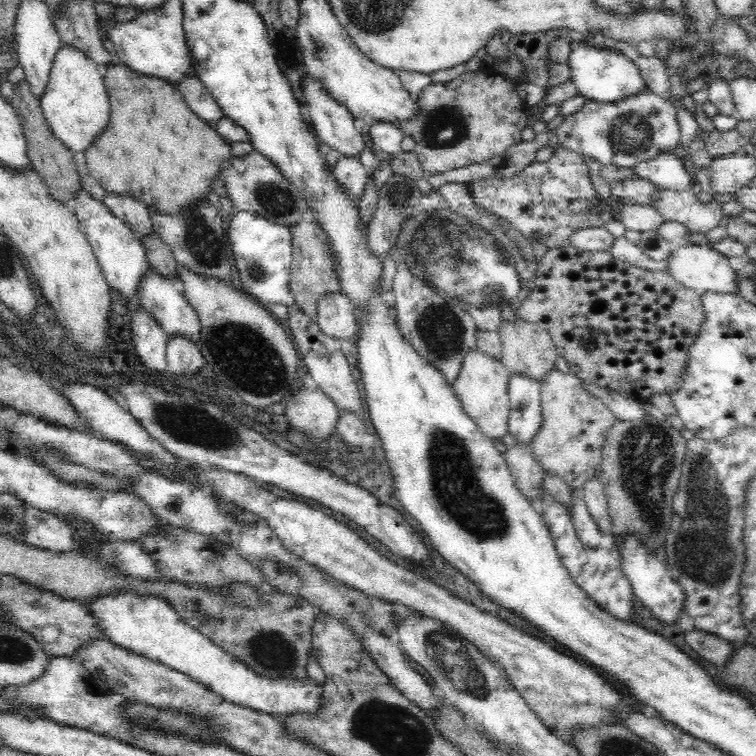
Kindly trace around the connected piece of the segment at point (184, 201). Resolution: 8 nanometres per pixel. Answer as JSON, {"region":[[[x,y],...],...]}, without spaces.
{"region":[[[114,62],[102,72],[110,98],[110,122],[104,128],[104,134],[100,134],[100,138],[96,138],[86,150],[90,176],[94,176],[108,194],[116,194],[118,198],[136,198],[158,214],[190,214],[200,202],[208,200],[206,194],[212,190],[212,182],[232,160],[232,146],[212,126],[200,120],[198,114],[190,110],[184,94],[166,80],[146,78],[122,62]]]}

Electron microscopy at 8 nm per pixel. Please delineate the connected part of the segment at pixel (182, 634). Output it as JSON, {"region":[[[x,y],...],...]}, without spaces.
{"region":[[[106,594],[94,602],[84,604],[90,614],[100,622],[100,630],[106,638],[122,648],[128,648],[134,654],[156,660],[170,666],[182,674],[188,674],[192,680],[208,686],[212,692],[220,694],[224,702],[238,704],[270,716],[296,716],[296,714],[314,714],[322,706],[322,688],[310,678],[304,682],[298,680],[270,680],[256,676],[254,670],[248,670],[246,664],[232,658],[232,654],[220,650],[212,640],[194,628],[186,626],[174,610],[170,610],[164,598],[136,596],[136,594]]]}

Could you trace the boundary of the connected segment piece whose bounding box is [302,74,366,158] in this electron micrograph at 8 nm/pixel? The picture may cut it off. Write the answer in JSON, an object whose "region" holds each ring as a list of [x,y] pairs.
{"region":[[[308,74],[302,80],[302,96],[304,96],[304,104],[310,112],[310,122],[314,132],[318,134],[318,140],[324,148],[332,148],[336,152],[340,152],[344,158],[360,158],[364,146],[362,134],[360,134],[360,124],[356,124],[354,114],[348,112],[346,106],[340,106],[338,102],[334,102],[332,98],[328,98],[328,94],[324,94],[324,88],[320,86],[320,82],[312,80]]]}

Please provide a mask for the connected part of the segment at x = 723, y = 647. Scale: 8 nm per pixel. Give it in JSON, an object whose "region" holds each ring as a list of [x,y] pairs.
{"region":[[[700,630],[686,632],[684,634],[686,644],[690,644],[692,650],[696,650],[702,658],[706,658],[710,664],[716,664],[718,668],[724,668],[730,660],[730,656],[736,652],[728,642],[720,640],[716,634],[706,634]]]}

